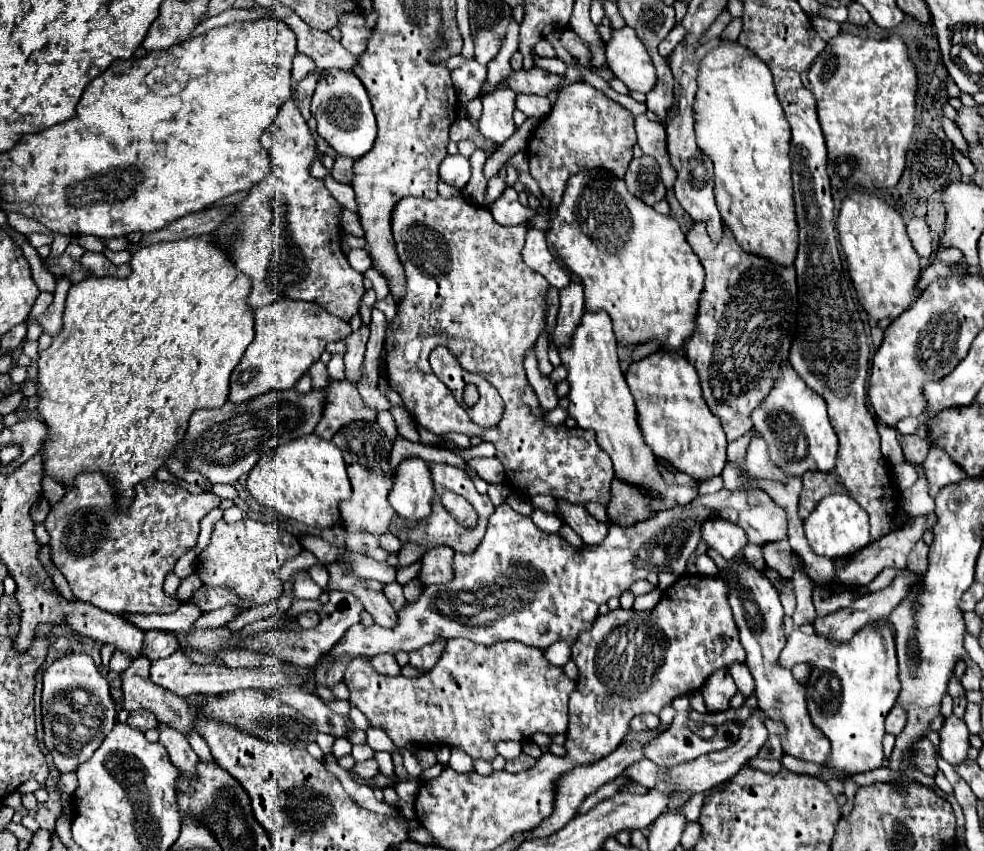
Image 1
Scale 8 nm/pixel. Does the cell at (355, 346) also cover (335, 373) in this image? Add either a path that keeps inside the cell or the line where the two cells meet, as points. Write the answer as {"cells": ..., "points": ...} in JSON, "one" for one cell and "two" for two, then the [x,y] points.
{"cells":"two","points":[[343,353],[345,364],[343,379]]}

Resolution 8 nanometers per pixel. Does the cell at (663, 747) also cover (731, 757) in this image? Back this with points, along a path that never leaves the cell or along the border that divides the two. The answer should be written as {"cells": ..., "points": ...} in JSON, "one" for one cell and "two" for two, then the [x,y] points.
{"cells":"two","points":[[659,767],[671,768],[684,762],[691,762],[704,754],[729,748],[735,743]]}

